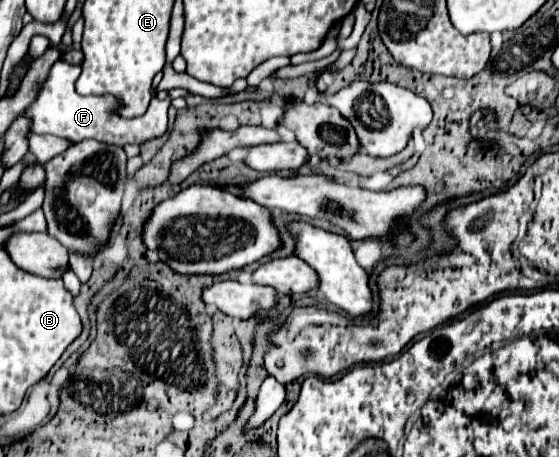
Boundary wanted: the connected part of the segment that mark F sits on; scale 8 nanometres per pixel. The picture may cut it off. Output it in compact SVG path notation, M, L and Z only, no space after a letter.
M63 59L55 61L53 67L47 73L47 79L41 83L41 89L37 91L35 101L21 111L19 115L31 119L31 131L39 133L39 135L57 135L63 139L69 139L73 143L79 143L83 139L95 139L95 141L103 141L103 143L111 143L111 145L125 145L125 143L143 143L147 139L159 137L167 131L167 109L169 109L169 99L159 101L157 97L151 101L149 109L145 115L141 117L133 117L133 119L123 119L115 113L115 109L119 107L119 101L115 101L115 97L81 97L75 91L75 81L81 75L81 67L79 65L71 65Z

